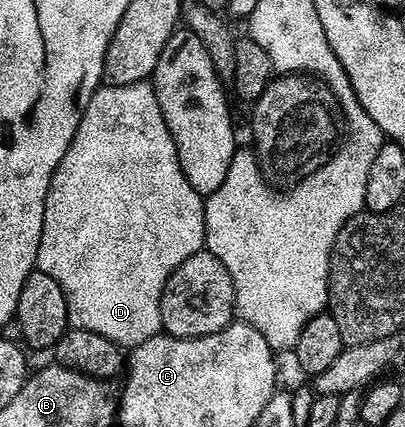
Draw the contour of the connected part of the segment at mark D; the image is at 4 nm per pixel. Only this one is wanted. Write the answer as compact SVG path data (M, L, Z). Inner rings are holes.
M151 81L130 84L129 86L105 85L97 90L90 100L86 112L82 116L82 124L62 160L58 164L58 172L54 172L54 180L50 184L50 192L46 196L46 216L42 228L42 244L38 248L36 270L50 276L50 280L58 280L68 305L68 324L71 329L98 332L98 336L106 336L106 340L114 340L114 344L125 348L135 348L146 344L146 340L156 337L163 331L162 308L163 292L172 274L190 256L201 253L204 245L204 203L194 188L190 188L190 180L182 172L182 164L178 160L178 148L174 144L174 136L170 136L170 128L162 116L162 108L158 104L155 85Z

